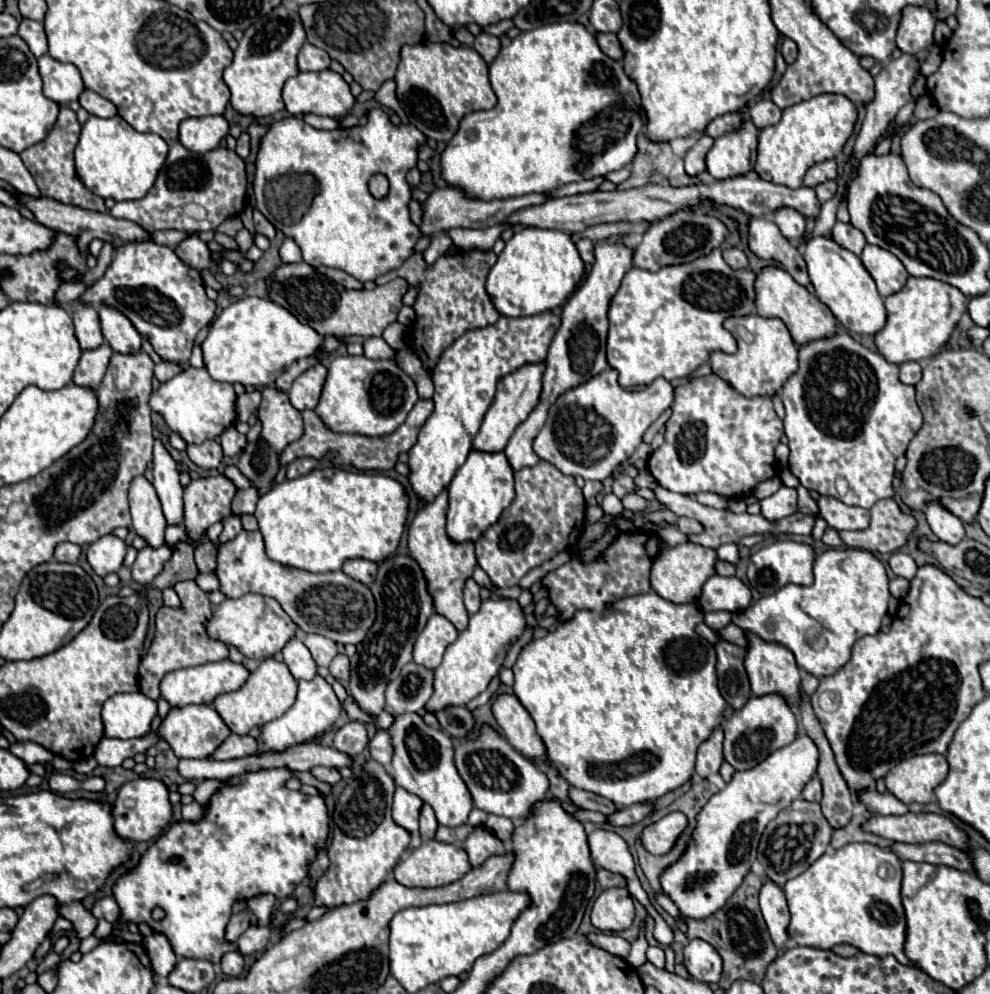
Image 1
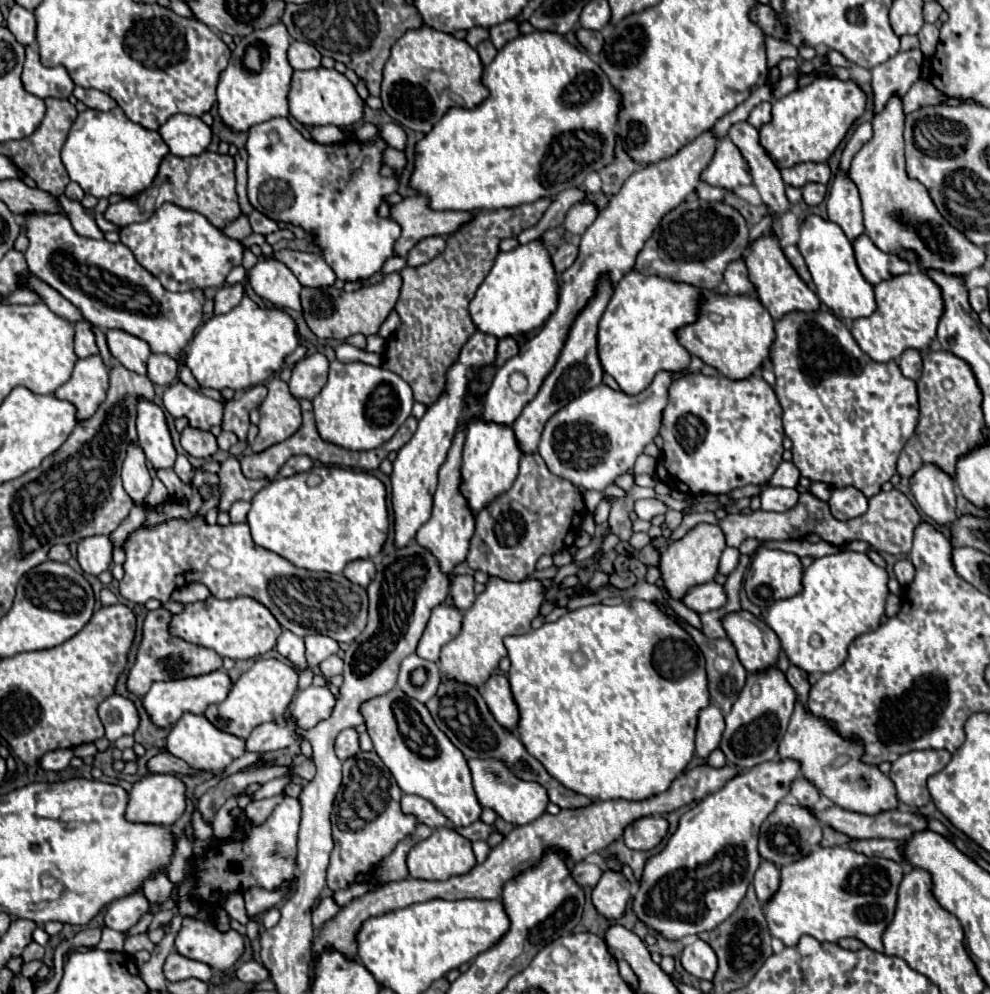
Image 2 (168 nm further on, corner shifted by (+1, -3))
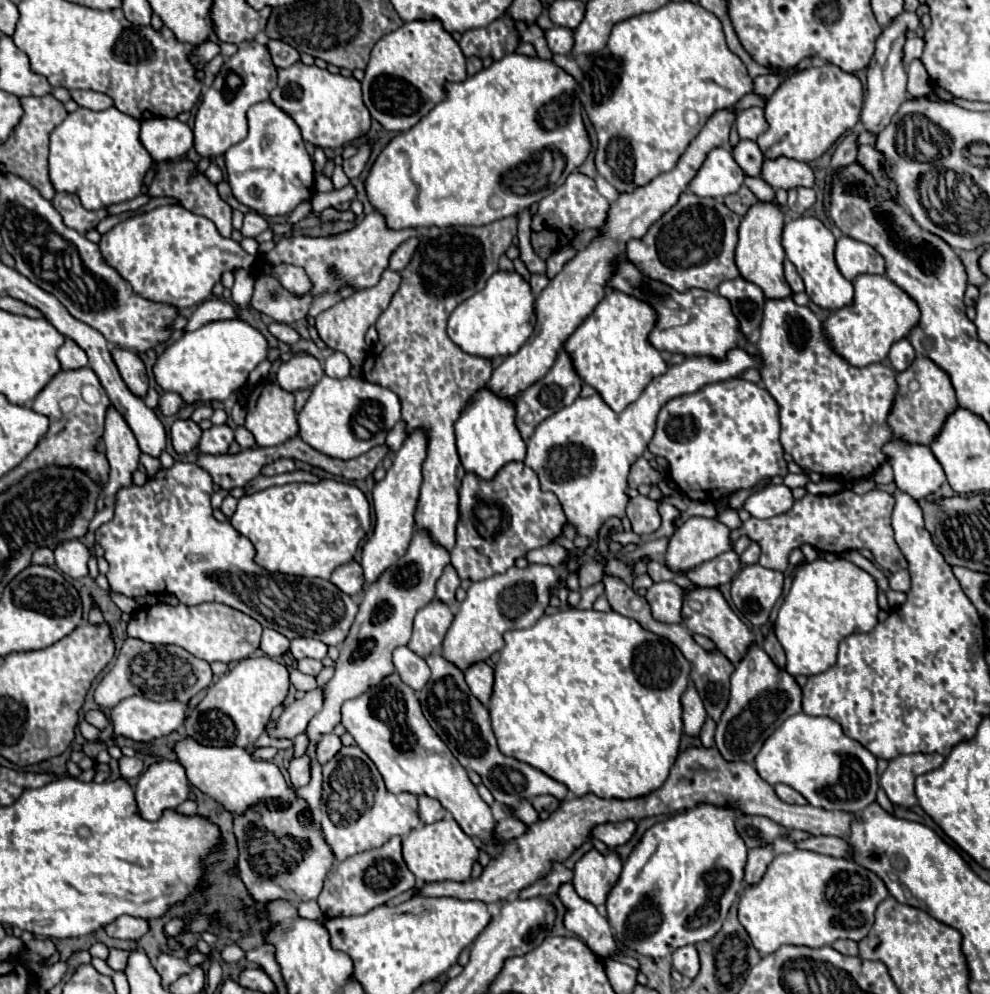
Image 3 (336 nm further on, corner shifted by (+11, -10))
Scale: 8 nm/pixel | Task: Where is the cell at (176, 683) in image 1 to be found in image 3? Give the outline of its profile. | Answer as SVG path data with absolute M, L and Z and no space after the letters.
M130 696L112 708L112 724L114 724L114 732L124 738L130 738L134 742L152 742L156 738L182 730L188 710L190 710L188 702L178 702L178 700L154 702L142 696Z

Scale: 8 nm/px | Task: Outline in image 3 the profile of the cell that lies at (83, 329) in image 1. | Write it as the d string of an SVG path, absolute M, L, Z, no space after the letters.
M70 338L64 340L62 348L58 350L58 360L62 364L62 370L76 370L88 366L88 356L86 352Z

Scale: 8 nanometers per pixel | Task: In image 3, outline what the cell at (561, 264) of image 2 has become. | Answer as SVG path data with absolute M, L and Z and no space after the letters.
M532 274L530 276L530 286L532 286L532 292L538 296L546 286L548 286L550 278L546 274Z

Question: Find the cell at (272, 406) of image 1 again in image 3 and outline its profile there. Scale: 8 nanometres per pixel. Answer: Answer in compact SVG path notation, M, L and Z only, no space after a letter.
M258 384L248 396L248 416L244 424L252 434L258 446L278 446L288 438L298 434L298 422L294 414L294 394L282 390L278 384Z

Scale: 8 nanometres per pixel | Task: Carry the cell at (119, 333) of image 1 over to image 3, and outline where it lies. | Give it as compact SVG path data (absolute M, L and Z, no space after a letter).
M112 348L112 358L116 362L116 368L122 376L122 380L126 382L126 386L130 388L130 392L134 392L136 396L144 398L146 390L148 390L148 378L146 378L146 368L142 358L126 348Z

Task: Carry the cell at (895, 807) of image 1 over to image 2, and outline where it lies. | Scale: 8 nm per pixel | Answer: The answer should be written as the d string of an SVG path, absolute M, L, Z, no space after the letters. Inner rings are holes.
M796 705L788 731L782 737L778 745L778 759L794 759L800 763L800 773L818 787L818 791L830 799L834 805L856 811L856 813L882 813L888 809L894 809L898 799L896 799L896 789L892 785L892 779L884 775L878 765L868 765L862 761L864 755L864 743L858 737L844 737L840 735L830 721L812 715L804 705ZM838 755L846 755L850 761L832 767L832 761Z

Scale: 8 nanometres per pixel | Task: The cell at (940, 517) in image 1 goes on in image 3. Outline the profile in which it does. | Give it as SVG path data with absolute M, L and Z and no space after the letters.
M894 438L884 446L884 452L894 470L898 490L906 492L916 502L926 500L946 482L946 474L928 446L904 444Z

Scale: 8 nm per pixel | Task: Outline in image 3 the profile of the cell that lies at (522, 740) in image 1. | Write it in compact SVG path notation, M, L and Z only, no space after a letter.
M478 662L470 666L464 676L472 694L486 706L490 702L490 692L494 690L494 670L486 662Z

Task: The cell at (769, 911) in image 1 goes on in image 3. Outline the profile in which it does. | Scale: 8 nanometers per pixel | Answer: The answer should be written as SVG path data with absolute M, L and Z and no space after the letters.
M772 846L766 848L754 848L748 850L748 862L746 862L746 876L744 882L746 884L758 884L758 880L762 880L768 864L774 860L774 850Z

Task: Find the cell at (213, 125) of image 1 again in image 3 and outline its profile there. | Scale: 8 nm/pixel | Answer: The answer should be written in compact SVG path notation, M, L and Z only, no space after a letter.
M150 118L142 122L140 142L154 160L176 160L194 146L194 134L176 118Z

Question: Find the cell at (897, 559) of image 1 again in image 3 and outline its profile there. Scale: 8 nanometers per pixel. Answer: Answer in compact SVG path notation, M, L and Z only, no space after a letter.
M898 570L898 572L888 576L888 582L890 582L892 590L908 592L908 588L910 588L910 574L908 574L908 570Z

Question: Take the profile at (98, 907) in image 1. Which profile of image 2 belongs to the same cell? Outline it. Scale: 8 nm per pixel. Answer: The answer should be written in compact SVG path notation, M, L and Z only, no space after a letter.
M134 893L132 897L116 899L106 909L106 915L104 915L106 927L126 933L130 927L134 927L140 921L140 917L148 909L150 909L150 903L144 897L144 893Z

